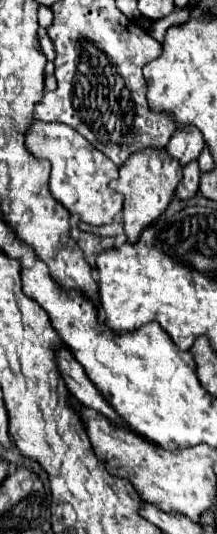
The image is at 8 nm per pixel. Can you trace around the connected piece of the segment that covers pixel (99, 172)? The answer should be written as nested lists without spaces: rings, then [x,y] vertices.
[[[35,121],[27,133],[27,149],[37,159],[51,163],[51,195],[71,213],[87,225],[111,225],[123,209],[123,195],[109,189],[109,183],[117,179],[117,167],[109,157],[101,155],[85,137],[63,123]]]

